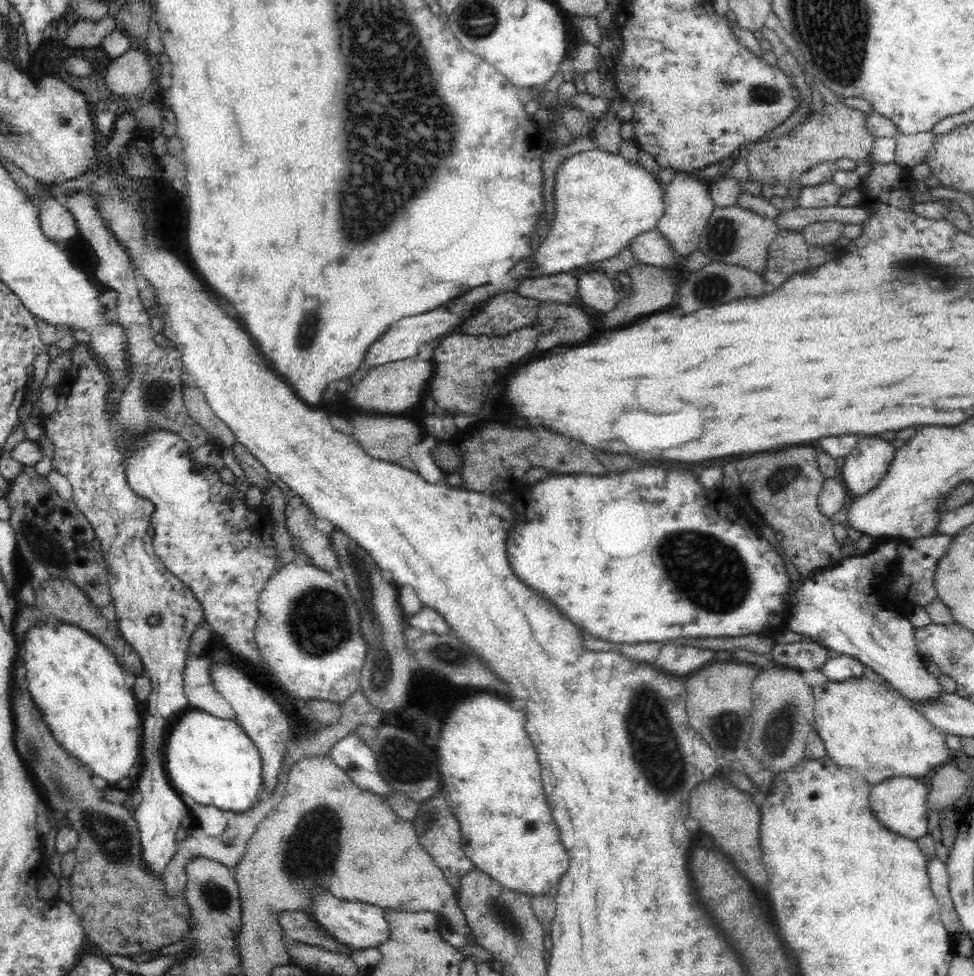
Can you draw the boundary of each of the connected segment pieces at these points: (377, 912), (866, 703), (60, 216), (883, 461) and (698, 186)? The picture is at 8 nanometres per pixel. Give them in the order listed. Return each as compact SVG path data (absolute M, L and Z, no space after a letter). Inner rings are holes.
M316 890L312 907L306 914L312 916L327 934L341 944L362 951L367 948L380 947L392 936L389 921L385 918L385 910L360 901L338 900L325 890Z
M866 676L852 677L845 681L826 681L813 686L815 698L814 730L820 735L826 754L839 767L858 772L871 784L880 784L892 776L922 778L930 770L953 761L952 750L946 747L946 739L932 723L916 710L915 704L902 695L894 695L886 685L870 680Z
M55 198L38 201L38 205L40 226L48 239L63 244L79 233L74 215Z
M859 435L858 444L841 468L841 481L850 498L860 498L871 492L888 473L895 455L896 448L884 438Z
M678 173L672 182L664 186L663 193L666 210L664 216L658 220L657 232L668 239L668 243L678 255L686 258L699 248L700 235L705 233L707 222L716 206L708 188L702 184L700 178L690 173Z

